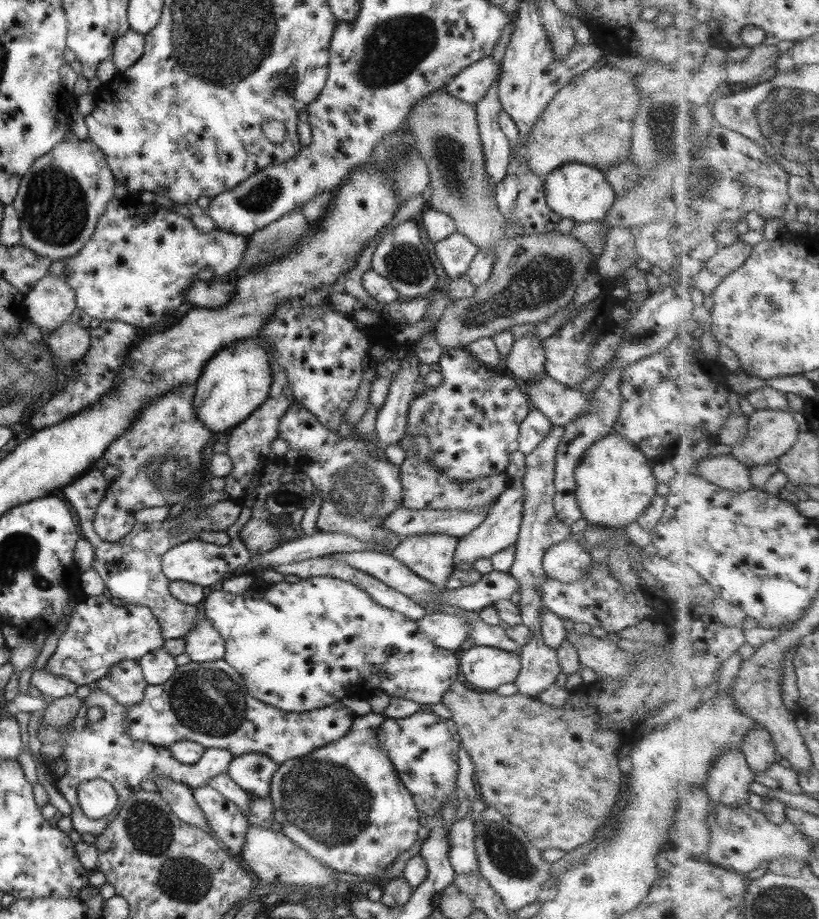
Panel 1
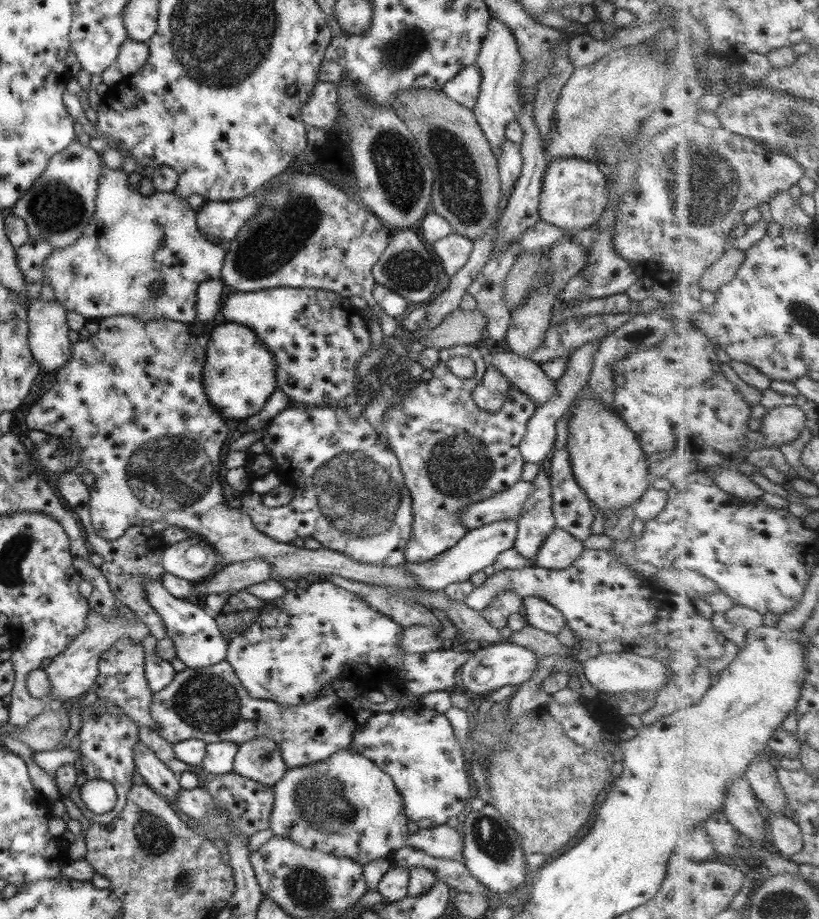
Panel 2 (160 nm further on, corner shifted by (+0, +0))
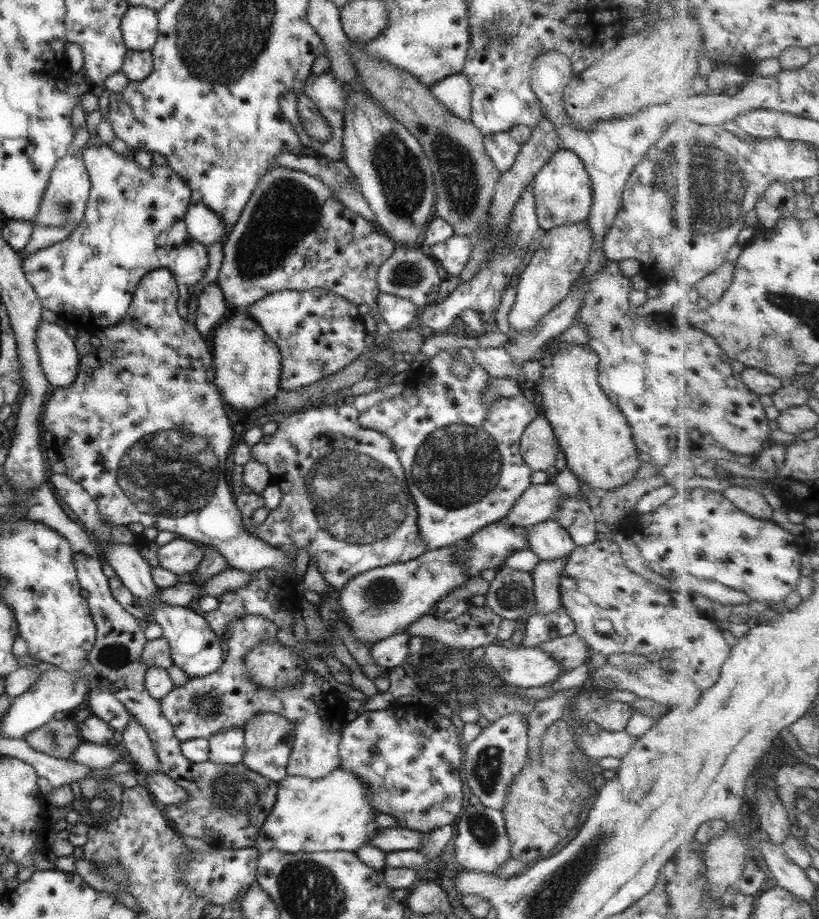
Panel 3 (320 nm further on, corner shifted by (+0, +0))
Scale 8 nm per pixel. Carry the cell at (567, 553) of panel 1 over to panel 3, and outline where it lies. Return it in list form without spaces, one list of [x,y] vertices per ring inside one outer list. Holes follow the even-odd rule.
[[[553,518],[528,527],[526,536],[527,548],[541,561],[567,558],[575,548],[568,532]]]

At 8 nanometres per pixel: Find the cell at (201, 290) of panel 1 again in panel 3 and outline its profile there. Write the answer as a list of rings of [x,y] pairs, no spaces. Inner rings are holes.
[[[311,289],[303,291],[278,290],[277,292],[265,295],[261,300],[251,304],[251,306],[243,308],[242,311],[245,312],[245,314],[249,314],[249,318],[251,318],[251,320],[253,320],[253,322],[263,330],[266,336],[269,337],[275,345],[277,345],[278,352],[281,355],[279,377],[279,386],[281,391],[297,391],[301,386],[307,386],[309,384],[313,384],[313,382],[317,382],[317,380],[323,377],[328,377],[330,374],[341,370],[341,368],[343,368],[347,363],[355,360],[362,353],[361,350],[363,350],[363,346],[365,346],[363,338],[365,338],[366,330],[364,329],[363,318],[361,314],[359,314],[357,305],[333,294],[333,292],[328,291],[327,289]]]

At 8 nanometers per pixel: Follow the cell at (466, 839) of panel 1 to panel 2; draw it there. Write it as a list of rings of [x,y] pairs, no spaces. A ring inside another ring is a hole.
[[[443,824],[441,826],[434,826],[433,828],[426,828],[426,829],[417,829],[416,832],[409,833],[406,838],[406,844],[409,845],[411,848],[416,848],[417,850],[423,851],[427,856],[432,856],[433,858],[444,858],[444,859],[455,859],[455,860],[461,860],[456,859],[457,855],[462,851],[462,837],[460,833],[457,833],[457,831],[454,828],[449,828],[449,826]]]

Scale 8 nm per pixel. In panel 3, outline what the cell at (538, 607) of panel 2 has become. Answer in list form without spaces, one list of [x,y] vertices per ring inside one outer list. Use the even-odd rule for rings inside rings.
[[[565,557],[552,561],[539,561],[530,573],[533,583],[535,613],[555,612],[561,604],[559,577],[566,563]]]

